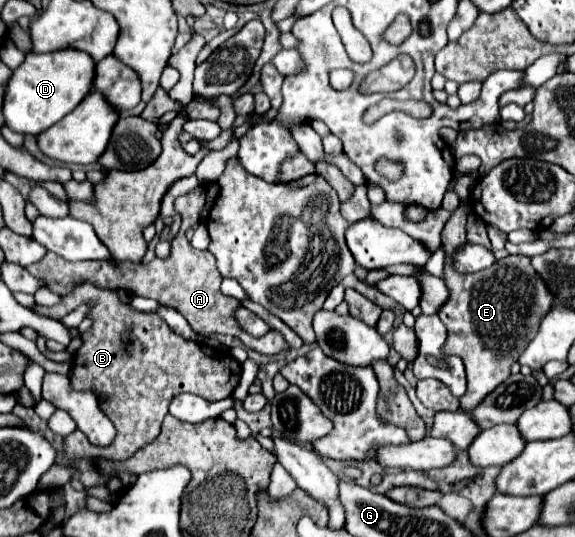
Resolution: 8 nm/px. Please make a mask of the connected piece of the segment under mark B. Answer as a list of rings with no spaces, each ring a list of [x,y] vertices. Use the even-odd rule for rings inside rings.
[[[78,282],[78,286],[70,294],[62,297],[60,304],[54,306],[34,304],[30,310],[38,315],[60,321],[80,304],[92,304],[90,312],[86,314],[86,318],[92,320],[92,326],[82,334],[84,344],[76,352],[76,358],[74,358],[72,386],[76,390],[92,390],[96,396],[100,396],[100,394],[108,396],[108,402],[100,400],[100,408],[114,422],[118,434],[116,434],[116,442],[112,442],[112,446],[100,450],[100,448],[92,446],[84,438],[84,434],[80,434],[80,430],[72,432],[64,440],[64,454],[68,456],[68,460],[78,460],[78,458],[104,458],[104,460],[116,460],[116,462],[128,460],[134,456],[136,450],[140,450],[140,446],[146,446],[148,442],[152,442],[152,438],[156,438],[156,434],[160,434],[162,420],[168,414],[168,404],[174,396],[178,396],[182,392],[190,392],[208,402],[214,402],[214,400],[232,396],[234,388],[238,386],[240,364],[228,352],[222,352],[204,342],[186,340],[186,338],[174,334],[170,330],[170,326],[158,314],[138,312],[128,302],[120,302],[116,290],[104,290],[92,282]]]

